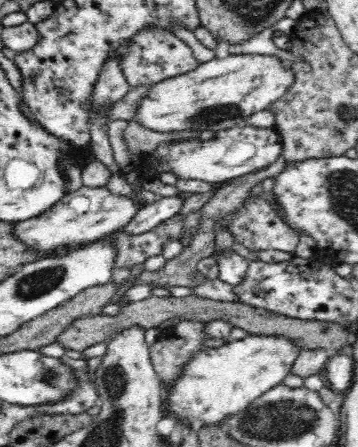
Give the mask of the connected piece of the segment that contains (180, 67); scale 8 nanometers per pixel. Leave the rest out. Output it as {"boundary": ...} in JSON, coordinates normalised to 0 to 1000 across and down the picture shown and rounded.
{"boundary":[[[408,56],[374,83],[363,83],[363,92],[346,101],[346,119],[335,123],[330,139],[352,183],[369,195],[419,192],[455,177],[542,159],[559,145],[531,103],[480,76],[475,65],[458,65],[444,56]]]}

